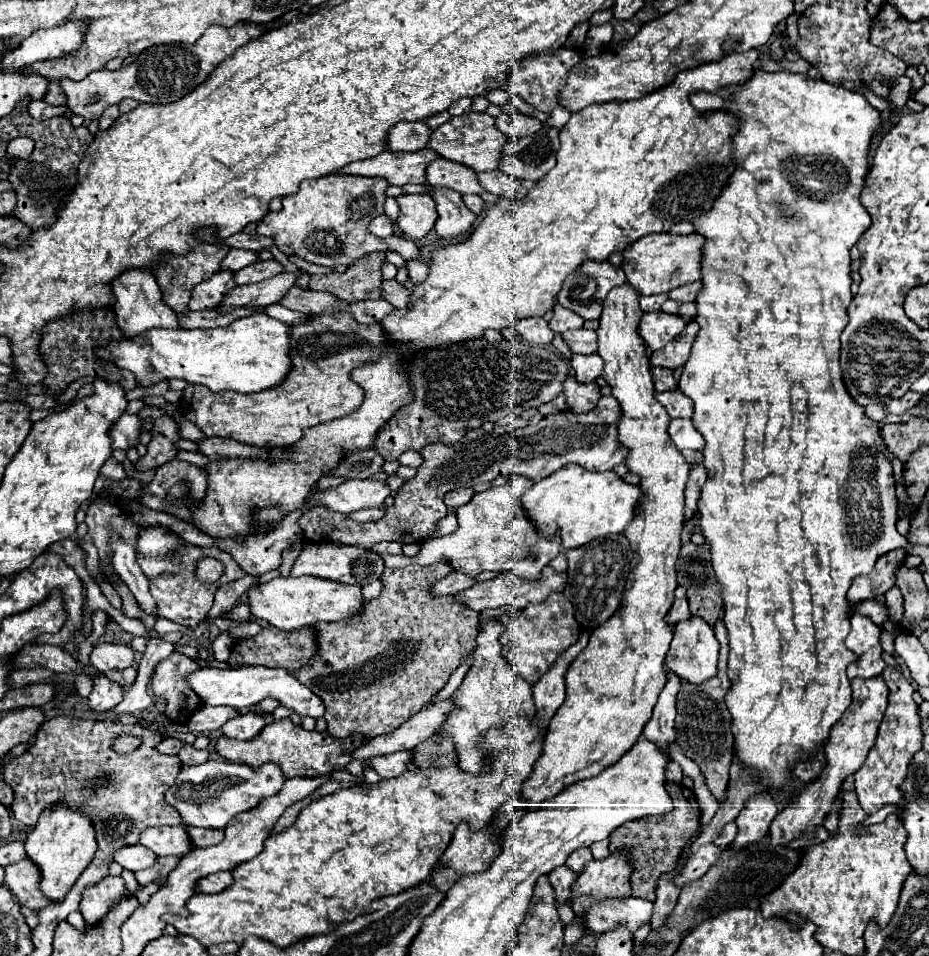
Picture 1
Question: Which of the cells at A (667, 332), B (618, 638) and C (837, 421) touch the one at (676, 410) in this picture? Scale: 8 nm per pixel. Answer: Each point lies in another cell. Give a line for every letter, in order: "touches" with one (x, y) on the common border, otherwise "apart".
A: apart
B: touches (663, 406)
C: touches (689, 398)

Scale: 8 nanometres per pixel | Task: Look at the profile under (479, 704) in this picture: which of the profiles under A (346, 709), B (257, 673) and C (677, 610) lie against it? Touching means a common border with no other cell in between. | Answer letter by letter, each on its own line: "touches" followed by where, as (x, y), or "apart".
A: touches (475, 639)
B: apart
C: apart

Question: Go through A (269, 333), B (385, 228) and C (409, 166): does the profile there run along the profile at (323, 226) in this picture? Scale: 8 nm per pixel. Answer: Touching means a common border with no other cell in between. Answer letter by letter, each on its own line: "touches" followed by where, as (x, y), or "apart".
A: apart
B: touches (371, 232)
C: touches (365, 176)

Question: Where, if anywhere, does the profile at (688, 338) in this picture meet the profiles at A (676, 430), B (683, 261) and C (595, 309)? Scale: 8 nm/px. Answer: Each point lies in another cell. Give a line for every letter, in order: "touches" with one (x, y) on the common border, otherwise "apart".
A: apart
B: apart
C: apart

